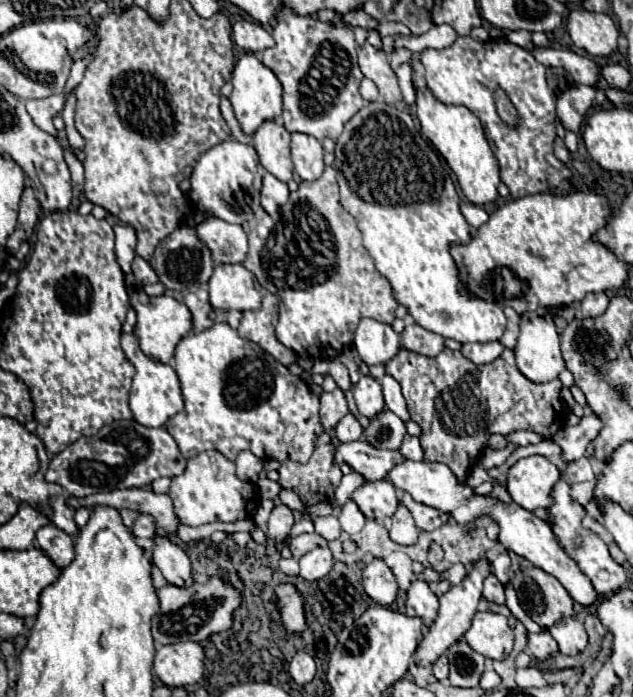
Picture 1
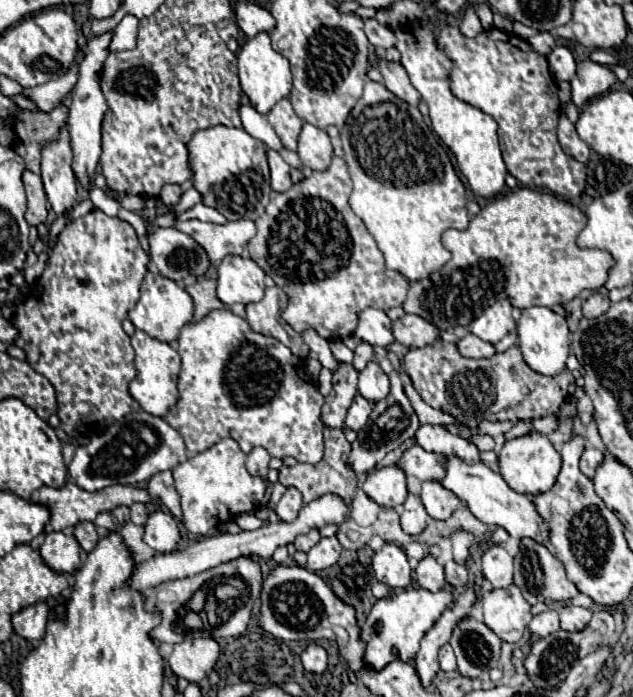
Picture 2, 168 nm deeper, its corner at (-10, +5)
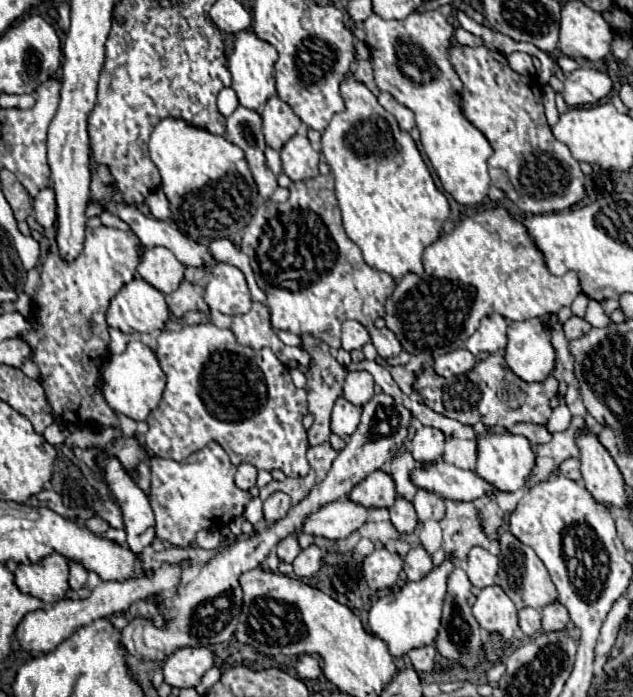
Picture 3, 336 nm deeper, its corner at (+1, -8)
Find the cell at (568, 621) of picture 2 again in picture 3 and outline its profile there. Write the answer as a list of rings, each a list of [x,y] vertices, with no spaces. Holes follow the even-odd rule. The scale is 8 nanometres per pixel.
[[[559,602],[549,604],[543,608],[541,612],[541,624],[545,632],[555,632],[555,630],[563,630],[569,624],[569,612],[565,610],[565,606],[561,606]]]

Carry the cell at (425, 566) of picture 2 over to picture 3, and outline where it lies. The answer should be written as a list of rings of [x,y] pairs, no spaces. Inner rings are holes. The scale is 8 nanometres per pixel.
[[[419,544],[415,548],[411,548],[405,556],[405,564],[403,564],[403,570],[407,574],[407,580],[419,580],[423,578],[429,570],[433,568],[433,562],[431,562],[431,556],[427,554],[427,550]]]

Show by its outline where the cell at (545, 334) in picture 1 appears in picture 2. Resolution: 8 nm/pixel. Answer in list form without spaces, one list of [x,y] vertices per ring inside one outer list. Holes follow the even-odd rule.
[[[528,307],[522,311],[522,317],[518,319],[518,347],[522,351],[524,361],[528,363],[530,369],[534,369],[540,375],[554,377],[564,371],[566,359],[570,353],[568,345],[568,323],[566,323],[566,313],[556,311],[554,307]]]

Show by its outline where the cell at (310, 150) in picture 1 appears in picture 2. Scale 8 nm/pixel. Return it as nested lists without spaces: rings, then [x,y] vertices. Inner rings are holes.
[[[304,123],[298,139],[298,155],[304,167],[310,167],[312,171],[328,169],[332,161],[332,143],[328,133],[310,123]]]

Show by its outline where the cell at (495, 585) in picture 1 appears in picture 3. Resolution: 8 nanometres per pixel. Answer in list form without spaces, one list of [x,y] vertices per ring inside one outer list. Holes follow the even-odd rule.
[[[481,546],[471,548],[469,562],[467,562],[467,576],[473,586],[477,586],[477,588],[493,586],[495,576],[497,576],[497,566],[499,566],[497,556],[493,556],[491,552],[487,552]]]

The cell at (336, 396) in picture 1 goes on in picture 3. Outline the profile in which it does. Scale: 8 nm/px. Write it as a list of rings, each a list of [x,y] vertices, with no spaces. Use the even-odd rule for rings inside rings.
[[[301,334],[301,348],[311,354],[311,362],[309,362],[309,368],[305,370],[305,378],[307,378],[307,384],[305,384],[305,392],[307,392],[307,402],[309,402],[309,412],[313,414],[313,426],[309,428],[309,444],[311,446],[317,446],[317,444],[323,444],[329,440],[331,436],[331,430],[329,430],[329,418],[331,418],[331,410],[333,410],[333,404],[335,400],[343,394],[343,382],[345,382],[345,374],[347,370],[331,356],[335,354],[335,350],[321,342],[319,338],[313,338],[311,334]]]

